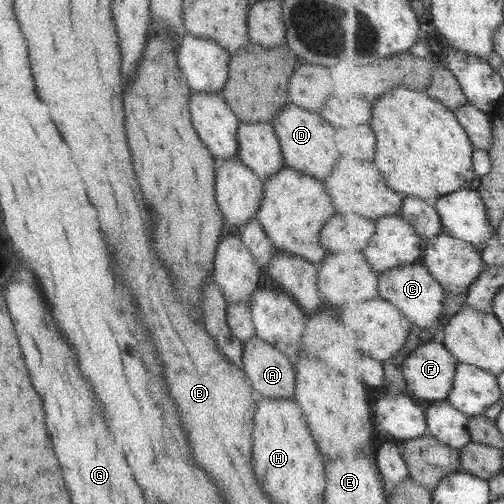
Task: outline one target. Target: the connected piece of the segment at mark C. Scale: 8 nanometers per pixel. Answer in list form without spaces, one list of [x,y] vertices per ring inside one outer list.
[[[422,262],[397,266],[379,274],[379,290],[381,298],[397,305],[413,325],[433,330],[433,338],[441,339],[445,326],[441,320],[443,320],[447,291]]]

